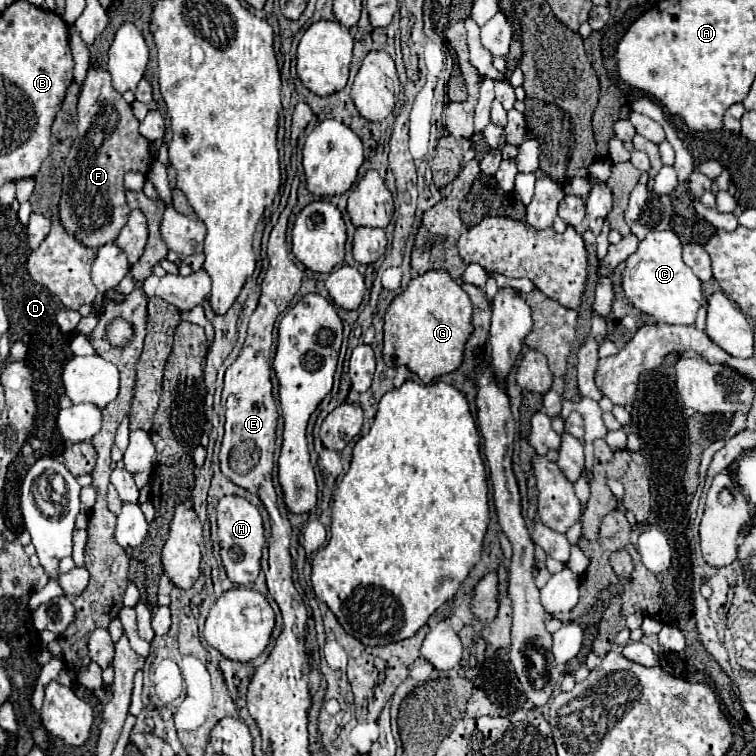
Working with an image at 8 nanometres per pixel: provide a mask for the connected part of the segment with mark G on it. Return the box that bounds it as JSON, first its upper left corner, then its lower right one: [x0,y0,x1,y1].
[384,270,474,382]

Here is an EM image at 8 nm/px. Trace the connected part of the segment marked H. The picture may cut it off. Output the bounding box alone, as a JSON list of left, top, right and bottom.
[216,496,266,586]

